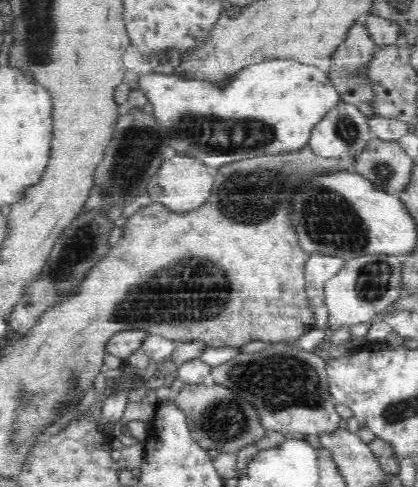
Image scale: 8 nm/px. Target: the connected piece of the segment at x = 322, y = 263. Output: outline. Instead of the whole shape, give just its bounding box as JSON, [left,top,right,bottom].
[306,253,346,327]

